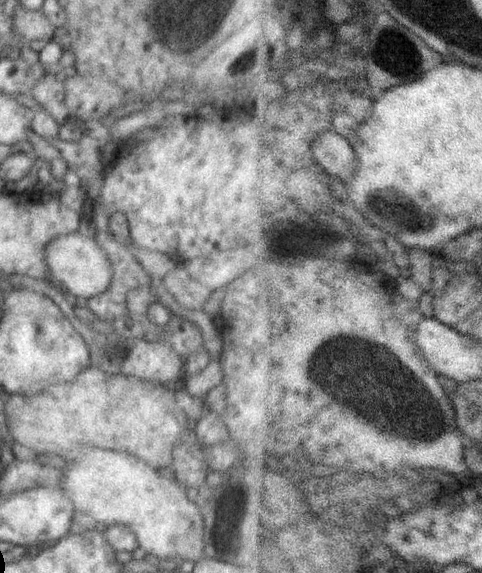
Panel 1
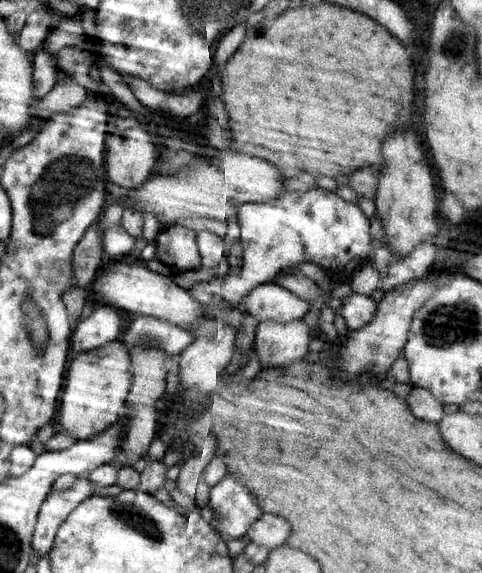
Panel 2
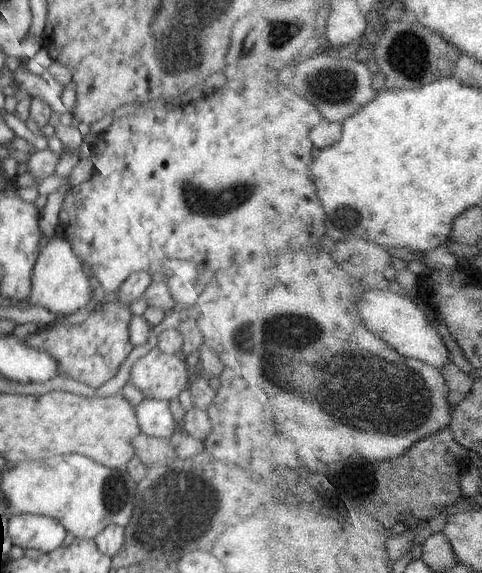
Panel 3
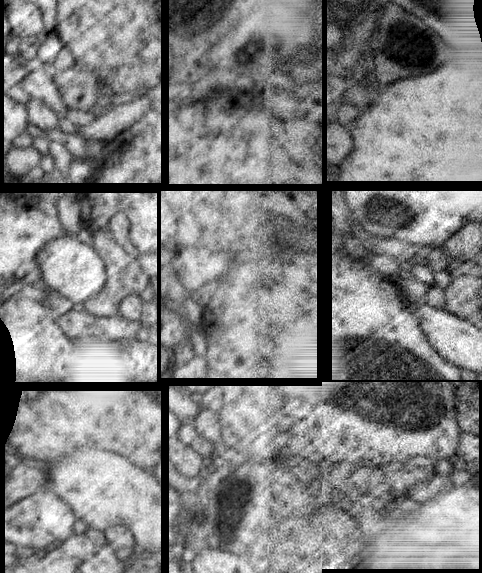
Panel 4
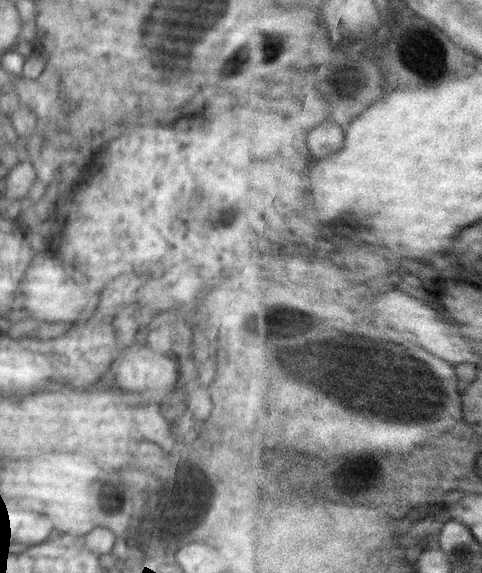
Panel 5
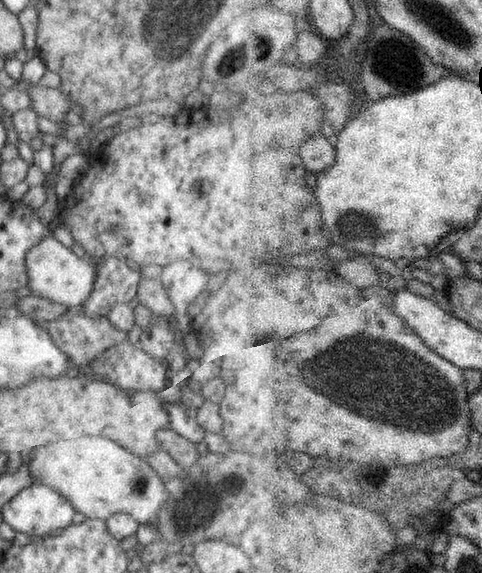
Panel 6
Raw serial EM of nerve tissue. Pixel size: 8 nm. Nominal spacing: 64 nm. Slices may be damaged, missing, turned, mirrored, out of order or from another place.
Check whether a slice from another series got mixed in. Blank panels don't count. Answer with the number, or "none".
2

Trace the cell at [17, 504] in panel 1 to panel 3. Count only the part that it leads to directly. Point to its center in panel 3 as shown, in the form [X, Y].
[38, 533]

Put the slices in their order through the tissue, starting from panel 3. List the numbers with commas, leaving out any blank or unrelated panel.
3, 5, 6, 4, 1

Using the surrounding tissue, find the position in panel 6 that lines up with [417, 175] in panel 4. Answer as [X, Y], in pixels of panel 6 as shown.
[401, 190]

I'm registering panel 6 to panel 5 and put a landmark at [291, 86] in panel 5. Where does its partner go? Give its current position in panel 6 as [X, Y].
[284, 82]

